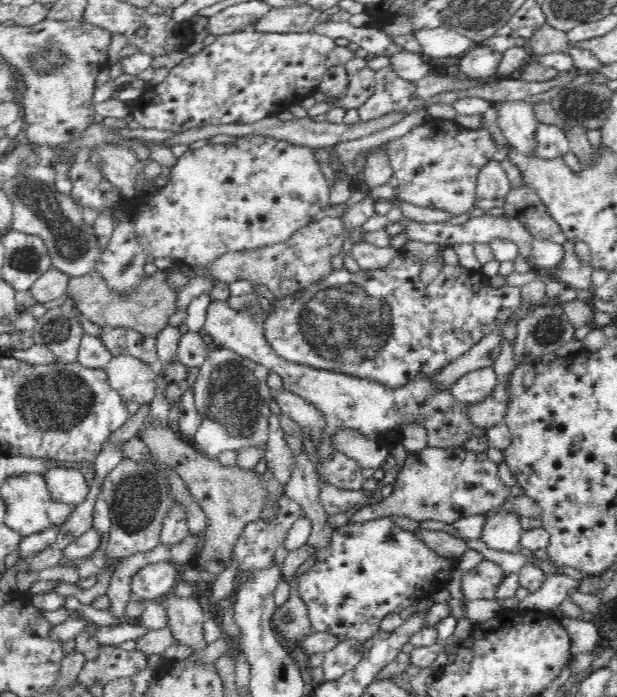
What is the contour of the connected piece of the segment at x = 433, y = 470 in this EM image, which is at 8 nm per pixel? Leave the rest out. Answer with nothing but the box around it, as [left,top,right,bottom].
[349,447,510,524]

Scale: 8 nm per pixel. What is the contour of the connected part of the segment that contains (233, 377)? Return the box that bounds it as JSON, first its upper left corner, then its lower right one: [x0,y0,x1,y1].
[191,348,275,459]

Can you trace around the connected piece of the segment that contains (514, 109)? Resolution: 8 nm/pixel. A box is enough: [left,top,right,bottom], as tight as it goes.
[495,101,539,154]

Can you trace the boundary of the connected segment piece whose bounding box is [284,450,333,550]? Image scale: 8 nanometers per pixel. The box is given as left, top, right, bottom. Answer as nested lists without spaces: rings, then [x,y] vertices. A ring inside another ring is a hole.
[[[294,454],[294,466],[290,480],[285,485],[284,497],[298,501],[306,512],[306,518],[312,523],[312,530],[307,544],[317,550],[326,550],[330,546],[330,534],[333,528],[328,525],[325,509],[320,501],[320,488],[322,482],[318,480],[316,467],[309,459],[309,454]]]

